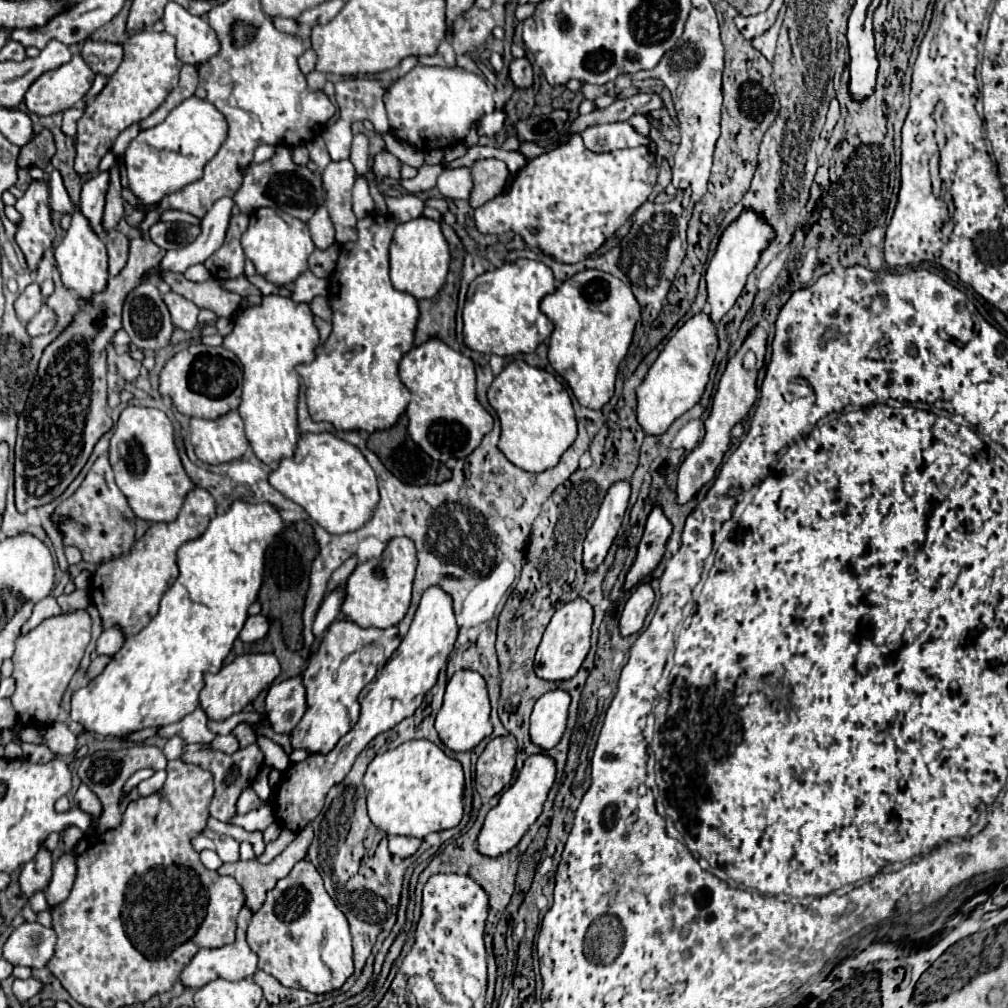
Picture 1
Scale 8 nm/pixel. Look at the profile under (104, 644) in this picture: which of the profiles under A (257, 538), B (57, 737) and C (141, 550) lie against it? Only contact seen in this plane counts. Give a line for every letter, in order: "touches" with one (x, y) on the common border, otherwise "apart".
A: touches (119, 649)
B: apart
C: touches (119, 628)

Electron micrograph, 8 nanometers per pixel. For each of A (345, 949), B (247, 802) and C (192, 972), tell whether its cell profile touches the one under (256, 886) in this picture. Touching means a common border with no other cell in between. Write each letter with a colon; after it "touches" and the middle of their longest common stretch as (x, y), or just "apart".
A: touches (277, 881)
B: apart
C: touches (248, 907)

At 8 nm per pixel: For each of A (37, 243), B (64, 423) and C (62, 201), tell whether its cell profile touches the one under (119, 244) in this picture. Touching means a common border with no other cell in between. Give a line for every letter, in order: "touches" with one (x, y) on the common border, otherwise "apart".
A: apart
B: touches (126, 262)
C: apart

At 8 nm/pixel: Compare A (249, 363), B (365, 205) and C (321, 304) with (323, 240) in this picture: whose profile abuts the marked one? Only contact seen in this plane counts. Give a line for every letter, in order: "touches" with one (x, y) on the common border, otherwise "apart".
A: apart
B: apart
C: apart

